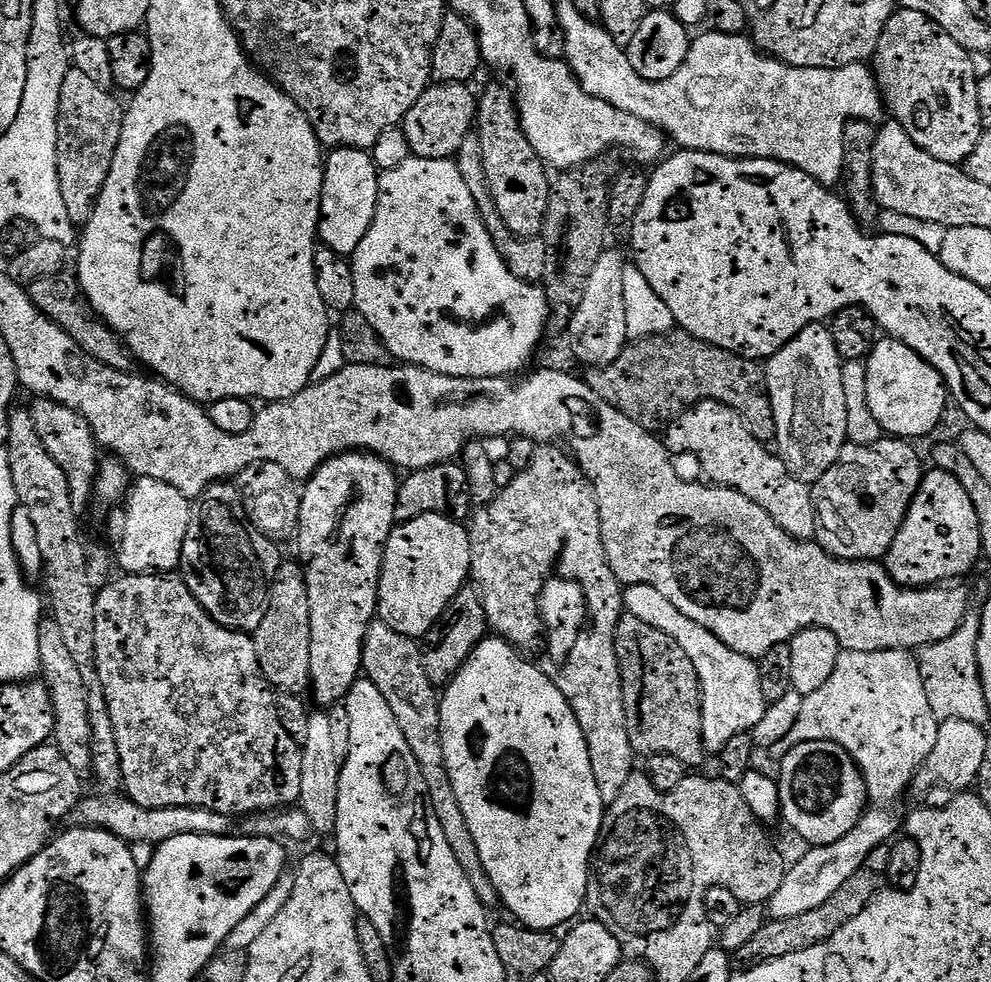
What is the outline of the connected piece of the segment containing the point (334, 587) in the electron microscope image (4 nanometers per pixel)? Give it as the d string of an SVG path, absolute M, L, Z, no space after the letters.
M363 450L342 452L331 456L313 476L309 476L302 488L300 497L300 522L298 537L300 536L299 563L304 570L304 581L308 587L310 598L310 692L316 695L317 705L331 706L341 703L348 692L355 686L362 676L362 646L366 638L366 630L378 616L380 603L380 571L384 565L384 547L390 538L396 519L396 489L398 487L398 472L388 461L380 456L371 455Z

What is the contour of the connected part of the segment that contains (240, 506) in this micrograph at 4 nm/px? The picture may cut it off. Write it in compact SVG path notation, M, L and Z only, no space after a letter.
M232 482L212 484L202 495L191 501L192 517L186 530L186 542L180 555L179 575L183 576L190 594L218 622L227 628L235 628L249 634L255 633L268 609L270 586L274 574L278 574L282 557L276 549L277 541L271 536L263 536L248 520L239 487Z

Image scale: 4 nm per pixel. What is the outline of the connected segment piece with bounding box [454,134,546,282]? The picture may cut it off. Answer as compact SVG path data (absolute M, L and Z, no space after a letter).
M475 134L466 137L460 149L457 150L454 159L458 166L458 174L462 174L467 188L470 189L470 198L474 198L474 206L478 206L478 214L482 218L498 254L506 262L510 274L514 274L514 278L519 280L543 281L546 274L546 242L544 239L534 236L515 236L506 226L506 222L502 222L502 214L498 214L498 206L494 206L494 198L490 194L486 170L482 166L480 139Z

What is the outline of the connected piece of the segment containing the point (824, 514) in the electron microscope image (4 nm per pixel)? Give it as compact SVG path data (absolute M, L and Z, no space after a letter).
M885 438L870 446L845 443L834 466L830 466L826 474L822 474L822 478L811 485L812 505L816 507L820 527L818 543L829 556L837 556L839 560L874 561L887 557L920 485L920 456L912 447L903 438Z

